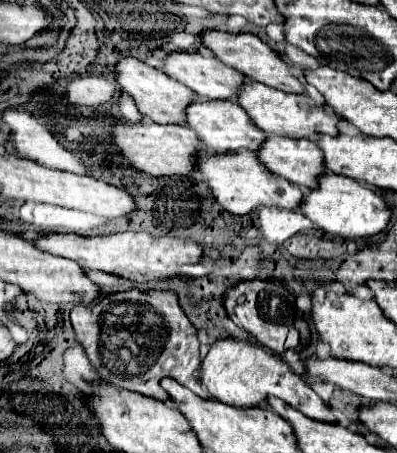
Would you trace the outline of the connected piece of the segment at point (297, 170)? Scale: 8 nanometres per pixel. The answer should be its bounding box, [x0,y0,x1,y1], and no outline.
[256,134,324,188]

